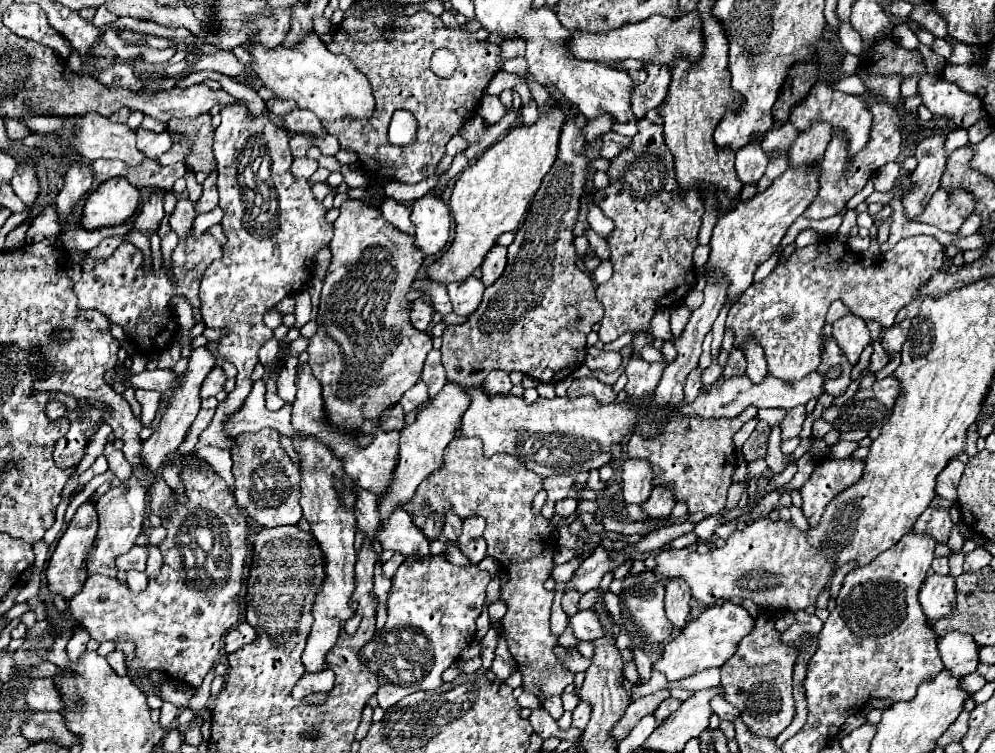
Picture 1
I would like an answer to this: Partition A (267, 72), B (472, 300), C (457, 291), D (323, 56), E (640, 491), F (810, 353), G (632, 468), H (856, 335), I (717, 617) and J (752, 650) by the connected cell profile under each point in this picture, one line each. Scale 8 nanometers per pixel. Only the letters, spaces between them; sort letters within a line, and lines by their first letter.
A D
B C
E G
F
H
I
J

